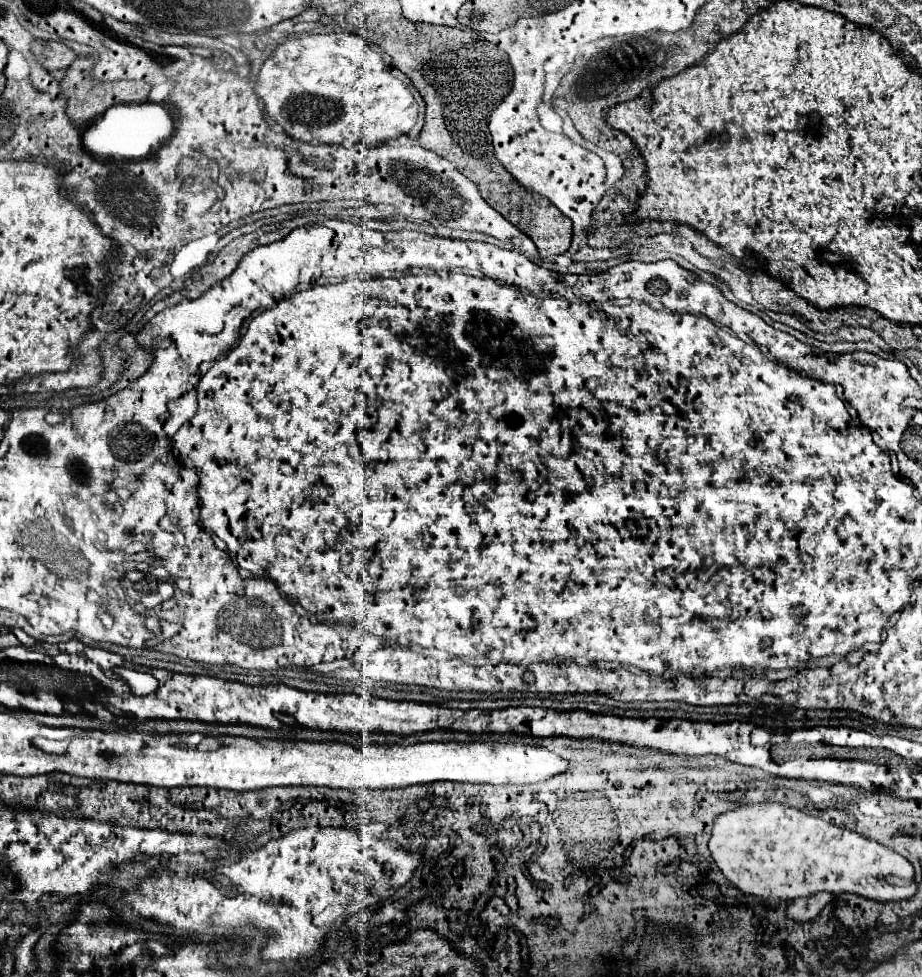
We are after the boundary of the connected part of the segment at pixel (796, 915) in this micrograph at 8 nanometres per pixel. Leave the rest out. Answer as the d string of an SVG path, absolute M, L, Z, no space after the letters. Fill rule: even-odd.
M820 891L816 895L808 895L808 897L798 897L794 901L788 903L786 907L786 917L796 921L796 923L806 923L806 921L814 921L820 911L834 899L832 893L828 891Z

